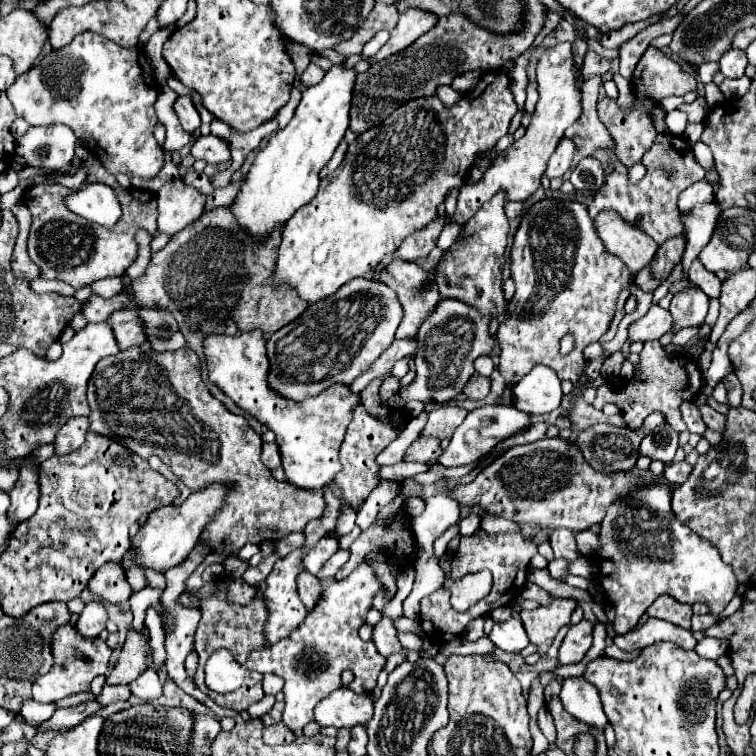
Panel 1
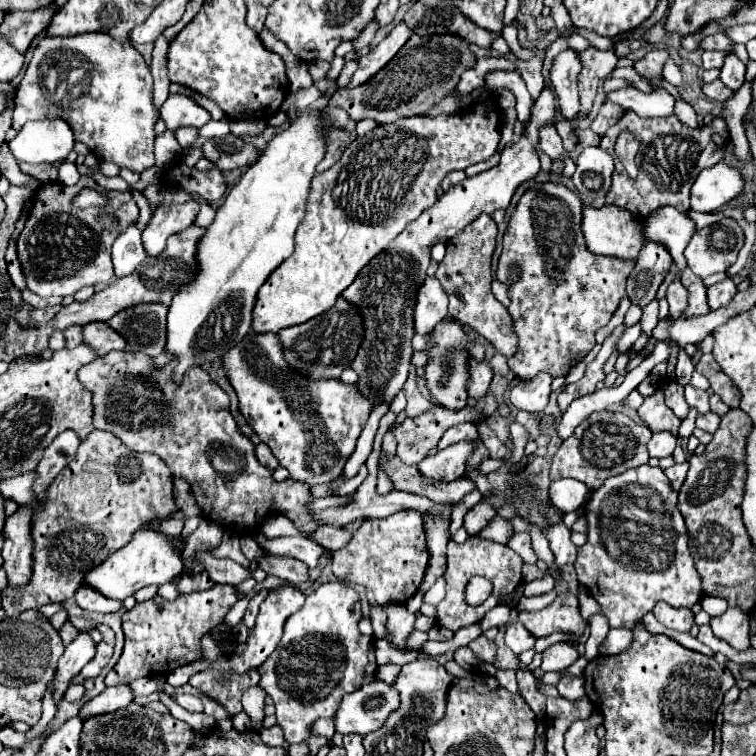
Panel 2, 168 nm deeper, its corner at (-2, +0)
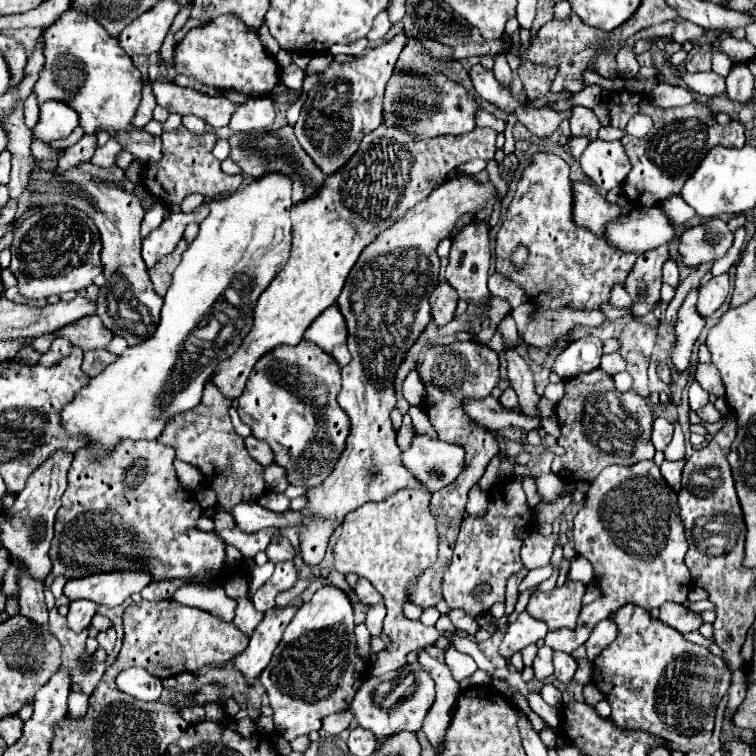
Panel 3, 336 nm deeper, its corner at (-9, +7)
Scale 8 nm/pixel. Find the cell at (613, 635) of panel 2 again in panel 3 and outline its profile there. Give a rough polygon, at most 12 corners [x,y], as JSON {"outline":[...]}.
{"outline":[[601,620],[591,632],[587,658],[593,662],[615,638],[617,624]]}

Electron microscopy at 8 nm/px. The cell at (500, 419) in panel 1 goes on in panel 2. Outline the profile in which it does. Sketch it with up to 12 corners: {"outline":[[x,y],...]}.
{"outline":[[456,443],[418,463],[436,481],[464,477],[472,443]]}

